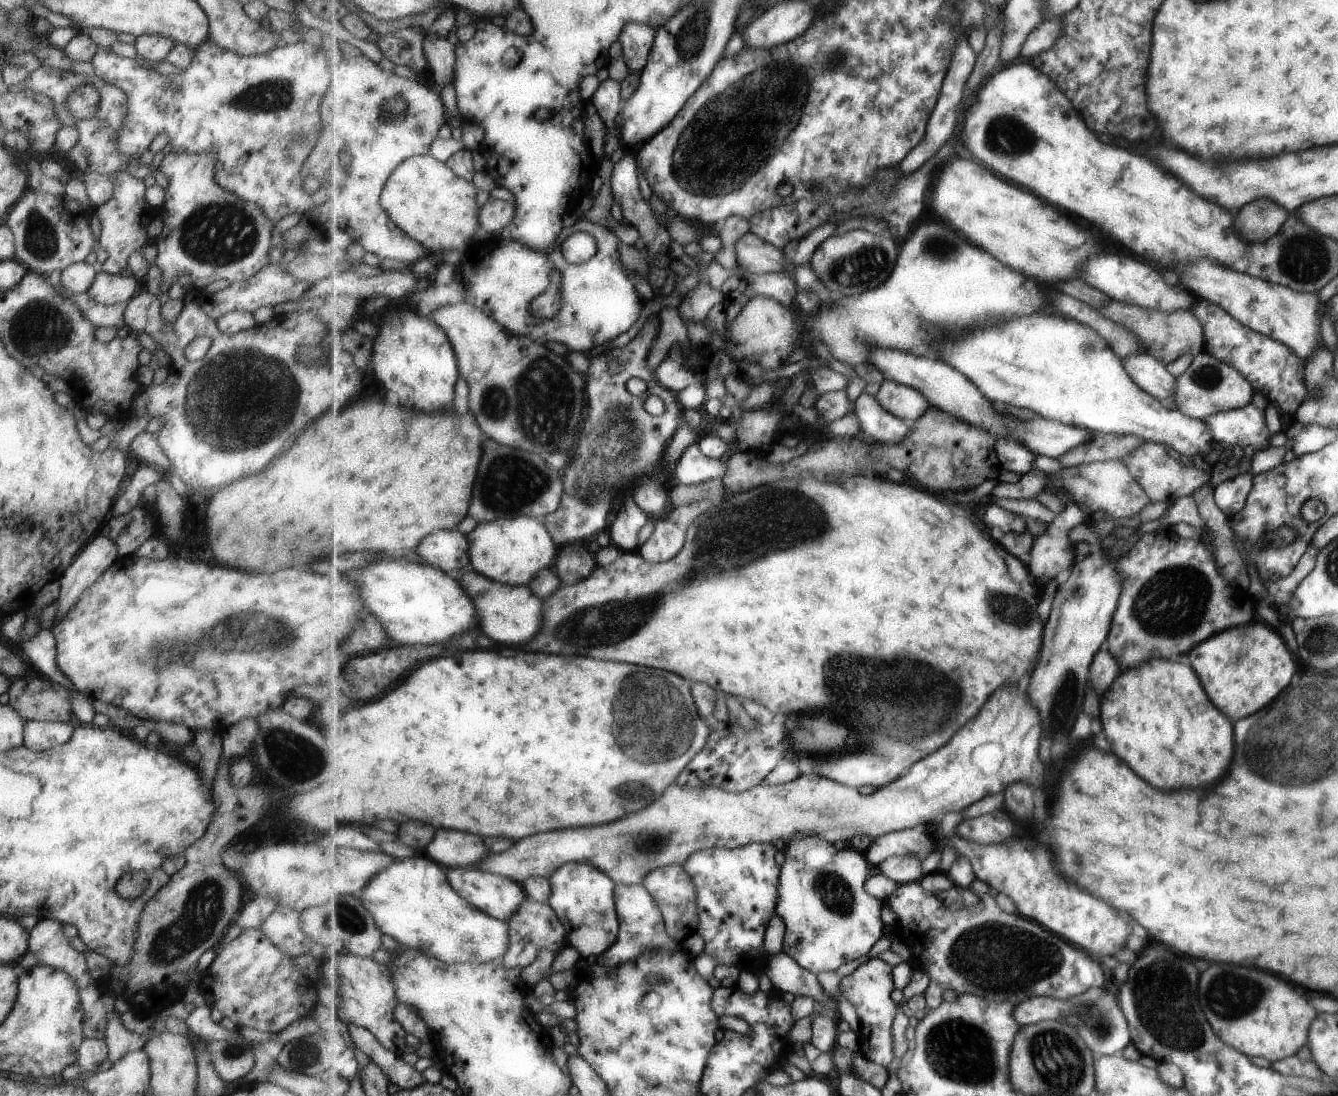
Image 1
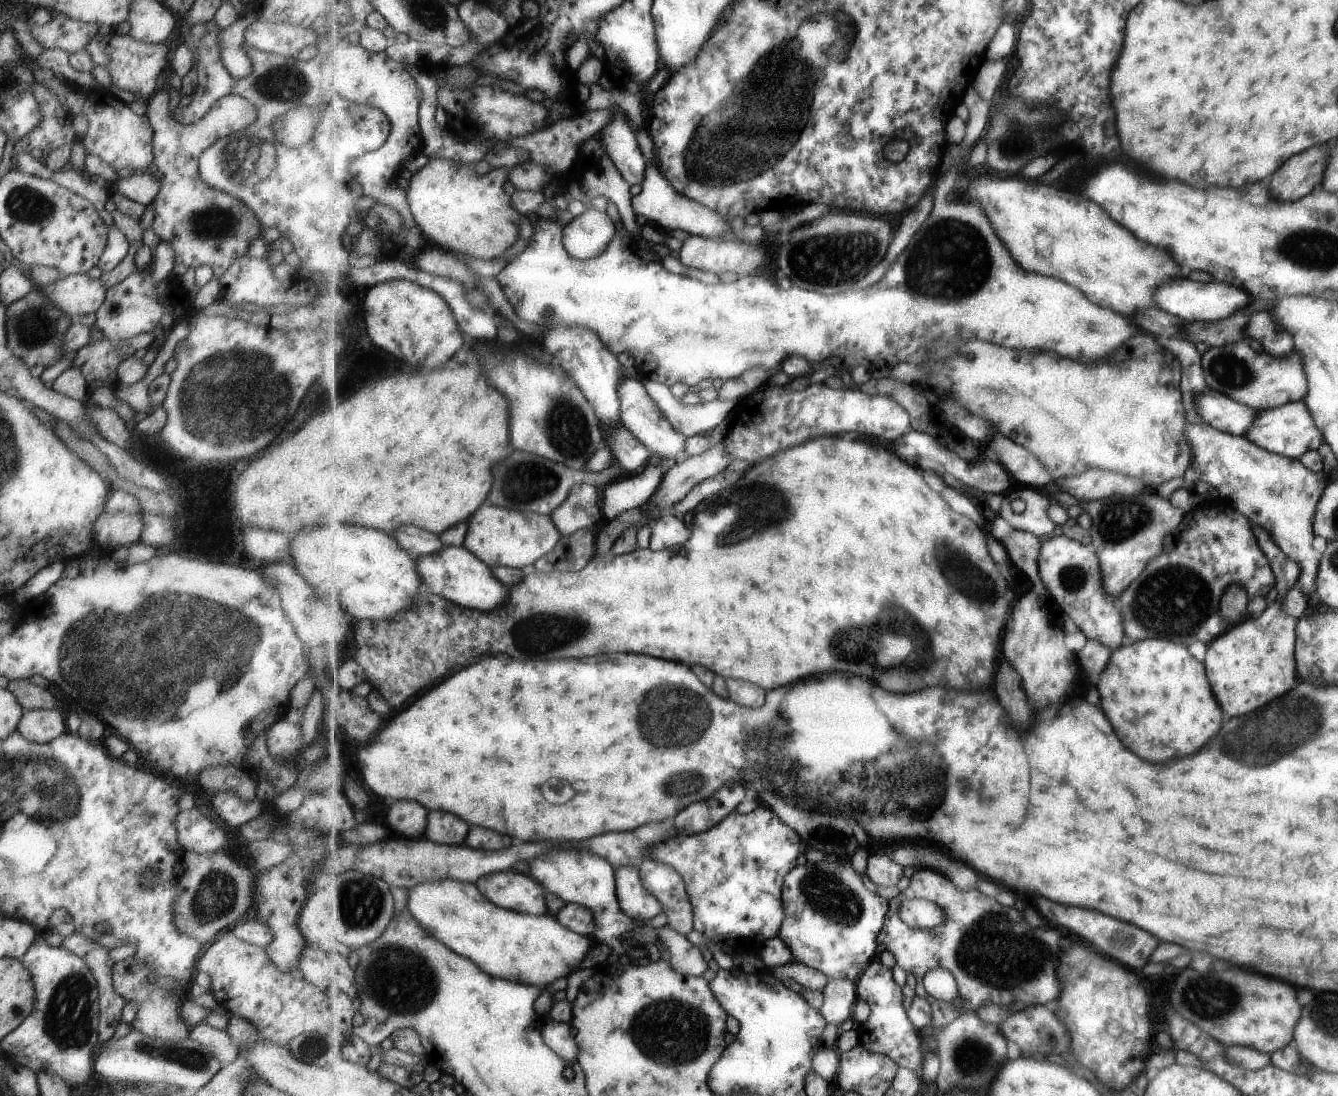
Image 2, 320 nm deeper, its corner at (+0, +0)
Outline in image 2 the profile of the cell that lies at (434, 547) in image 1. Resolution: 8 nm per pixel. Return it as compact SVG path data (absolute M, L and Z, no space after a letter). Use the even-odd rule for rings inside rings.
M419 526L399 528L397 532L393 532L393 538L401 545L401 548L417 559L423 555L436 553L445 547L440 535L431 534Z

